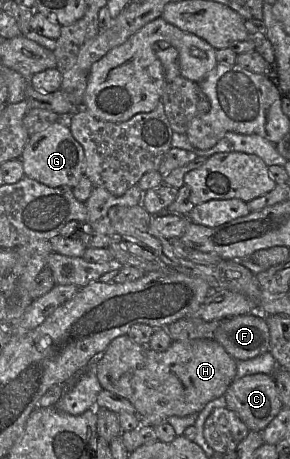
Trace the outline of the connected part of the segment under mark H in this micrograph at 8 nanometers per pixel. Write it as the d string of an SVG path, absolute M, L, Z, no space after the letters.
M121 335L104 350L95 374L104 390L131 402L140 424L155 427L171 416L198 414L208 402L224 396L236 367L236 360L212 339L172 341L165 351L155 352Z

